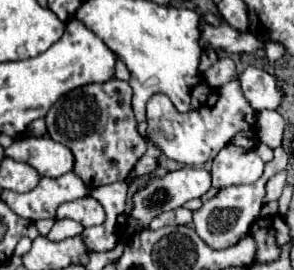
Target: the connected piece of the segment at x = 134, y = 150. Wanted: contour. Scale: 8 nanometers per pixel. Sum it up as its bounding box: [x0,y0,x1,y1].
[46,79,146,189]

